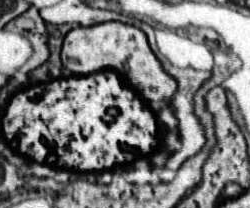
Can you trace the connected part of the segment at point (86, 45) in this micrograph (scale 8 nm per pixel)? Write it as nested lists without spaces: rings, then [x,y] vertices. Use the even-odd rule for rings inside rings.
[[[104,22],[90,28],[72,28],[62,42],[60,50],[62,68],[72,74],[92,74],[104,68],[116,70],[118,74],[126,74],[126,82],[144,98],[144,100],[170,100],[176,92],[176,80],[168,76],[152,54],[146,34],[136,26],[122,22]]]

